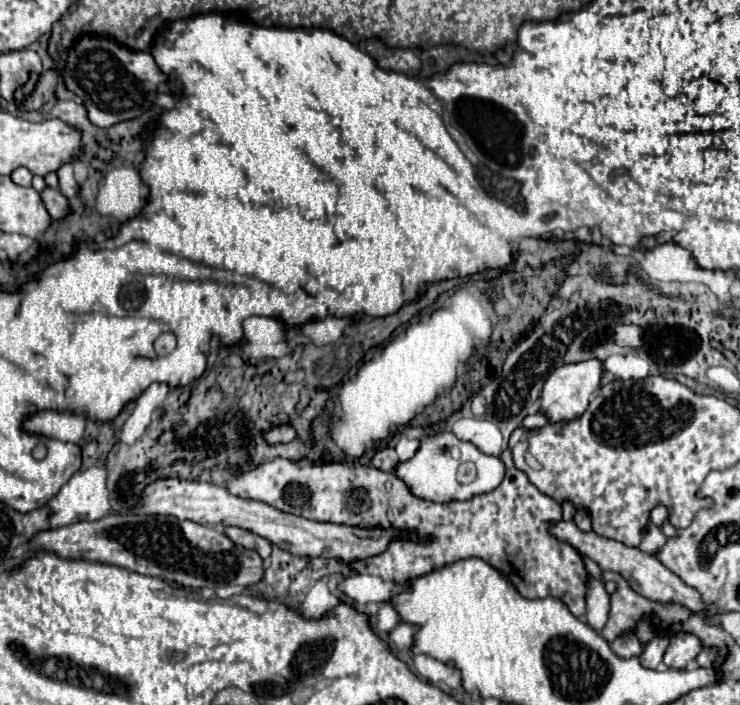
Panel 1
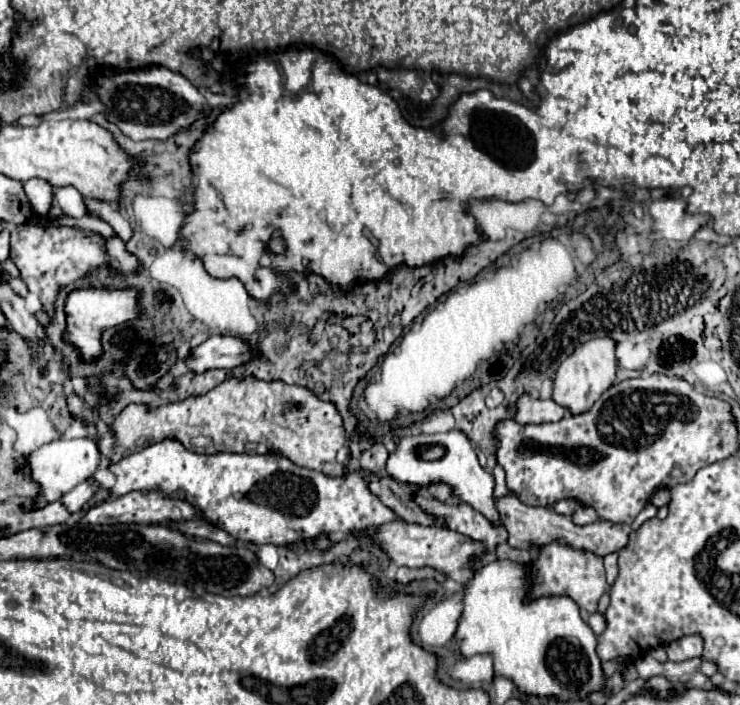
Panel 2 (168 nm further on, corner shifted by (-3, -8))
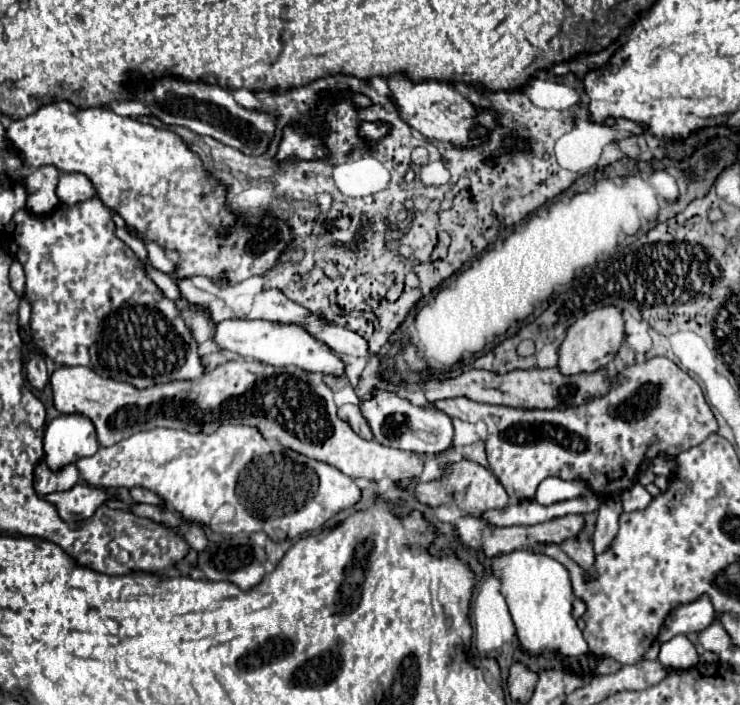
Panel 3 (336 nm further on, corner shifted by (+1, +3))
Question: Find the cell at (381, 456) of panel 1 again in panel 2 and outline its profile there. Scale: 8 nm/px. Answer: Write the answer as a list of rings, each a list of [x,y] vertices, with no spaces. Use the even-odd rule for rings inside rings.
[[[373,443],[369,449],[365,449],[359,457],[359,463],[363,465],[363,469],[373,471],[373,473],[381,473],[385,469],[385,461],[389,457],[389,451],[385,449],[383,443]]]

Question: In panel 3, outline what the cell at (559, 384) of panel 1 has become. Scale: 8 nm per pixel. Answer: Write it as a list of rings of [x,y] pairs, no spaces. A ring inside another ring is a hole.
[[[597,308],[595,312],[589,312],[587,316],[583,316],[583,320],[577,320],[565,340],[561,342],[559,348],[559,370],[563,376],[571,376],[571,374],[593,374],[597,370],[601,370],[619,350],[621,342],[623,342],[625,334],[623,334],[623,318],[621,312],[617,308]]]

